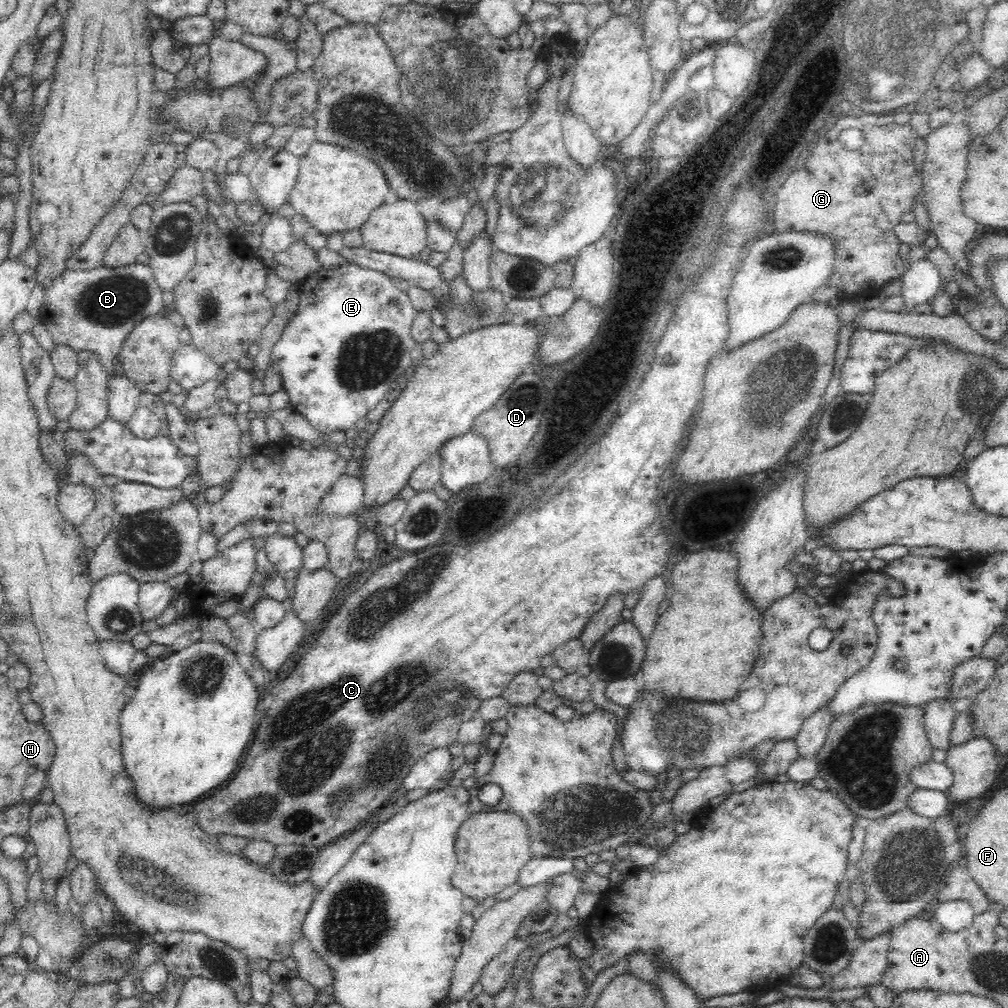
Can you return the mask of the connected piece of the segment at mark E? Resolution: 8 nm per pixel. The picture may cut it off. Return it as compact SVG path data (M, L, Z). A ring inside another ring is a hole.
M344 263L338 268L325 269L310 273L301 282L298 282L300 289L299 303L297 304L294 316L286 324L280 338L272 348L272 362L278 365L280 375L283 380L283 389L290 397L289 406L296 412L299 412L314 429L318 432L330 436L333 432L342 432L352 429L358 420L363 419L370 410L377 408L377 405L385 398L386 394L394 388L396 380L401 377L412 364L410 352L414 348L414 339L411 335L411 326L417 315L417 310L410 302L410 297L405 288L392 277L383 272L376 272L369 268L360 268L357 264Z

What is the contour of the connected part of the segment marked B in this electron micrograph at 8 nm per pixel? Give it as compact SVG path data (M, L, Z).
M132 263L114 268L102 264L90 270L66 270L45 290L44 306L36 319L53 338L54 344L66 344L76 352L87 350L94 353L110 376L114 373L115 358L121 351L123 340L133 328L146 317L164 313L162 294L162 287L149 264Z

